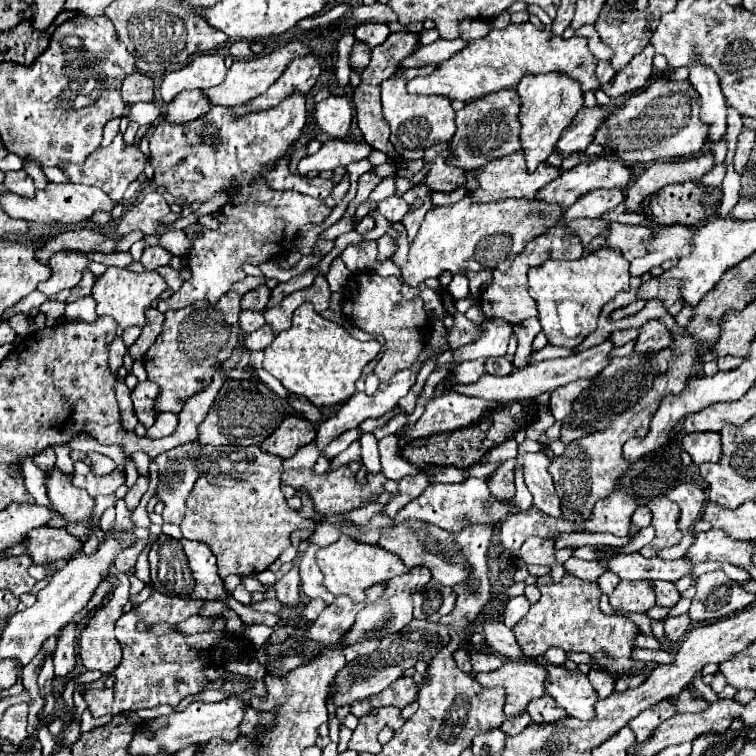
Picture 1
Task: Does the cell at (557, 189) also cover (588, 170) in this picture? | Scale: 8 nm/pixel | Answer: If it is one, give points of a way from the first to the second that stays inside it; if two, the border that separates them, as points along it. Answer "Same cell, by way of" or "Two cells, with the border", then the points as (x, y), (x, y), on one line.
Same cell, by way of (573, 183)

